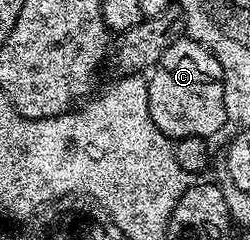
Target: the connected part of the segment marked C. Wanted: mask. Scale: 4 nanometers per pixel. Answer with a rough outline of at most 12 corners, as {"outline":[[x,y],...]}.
{"outline":[[193,38],[148,79],[167,138],[211,139],[228,122],[222,64]]}

